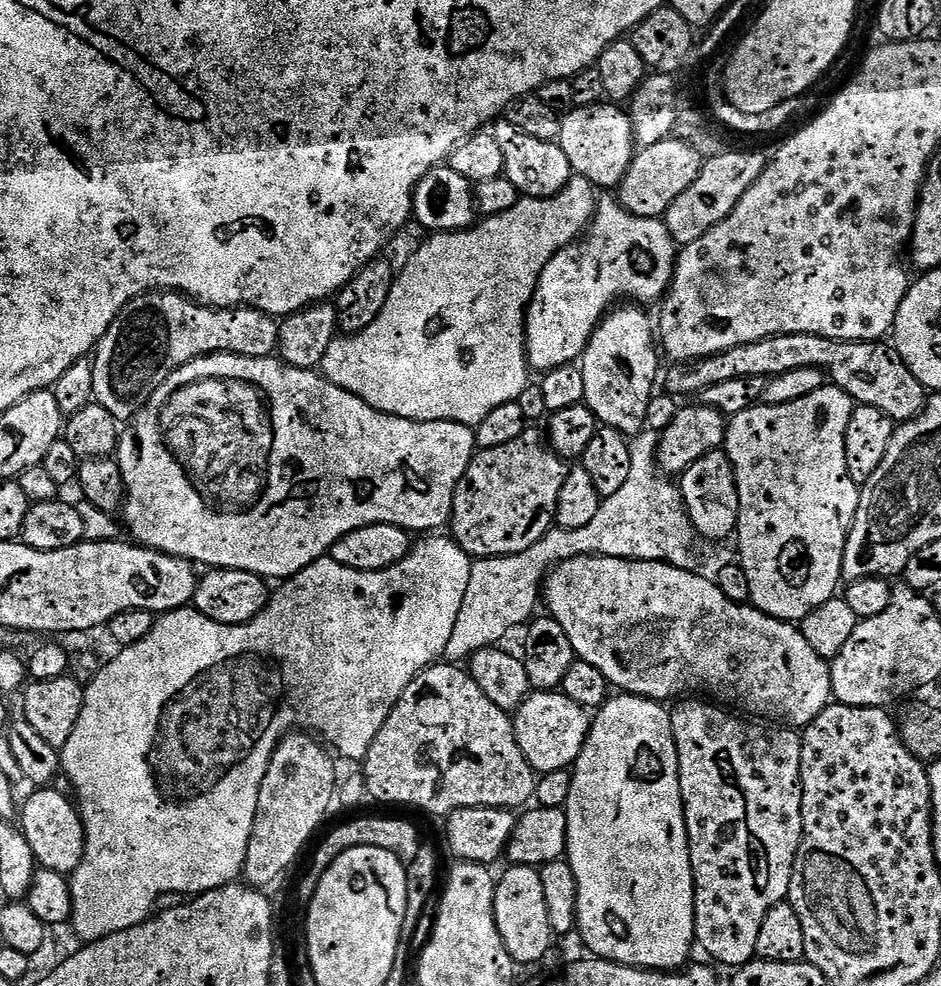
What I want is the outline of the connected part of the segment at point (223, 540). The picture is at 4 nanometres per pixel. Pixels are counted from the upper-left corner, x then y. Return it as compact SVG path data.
M276 358L265 359L255 366L257 368L254 379L240 378L240 386L244 390L244 402L238 402L238 418L244 424L244 430L248 434L252 434L253 384L258 388L258 430L260 430L260 392L262 392L262 426L264 426L264 407L268 409L270 406L272 407L270 424L278 426L280 432L282 432L282 428L284 428L284 432L288 432L288 442L272 444L272 448L268 448L268 452L272 452L272 456L262 455L260 457L260 460L268 460L268 464L272 464L272 476L268 476L268 484L272 484L272 480L280 480L280 484L272 484L272 488L268 488L268 496L264 496L264 504L256 504L256 512L248 512L248 516L220 516L220 512L208 512L208 508L204 508L204 504L200 504L200 501L196 500L196 496L192 496L192 488L188 488L188 484L185 484L186 480L181 479L183 473L178 468L136 468L136 472L123 472L126 492L130 497L126 504L128 524L132 527L131 539L135 543L145 548L157 549L171 556L181 556L183 560L193 561L197 565L209 564L207 567L212 570L253 572L265 578L273 578L272 576L296 578L307 573L317 560L325 559L331 553L333 546L343 536L348 536L351 532L379 524L389 524L394 528L406 528L413 534L419 534L419 532L431 530L432 520L444 520L451 512L453 515L454 505L458 500L458 489L462 482L462 474L466 474L478 448L475 431L469 425L454 424L447 420L411 420L401 416L392 416L388 412L370 406L365 400L355 396L353 392L348 392L345 388L339 388L337 384L332 384L319 371L289 366Z

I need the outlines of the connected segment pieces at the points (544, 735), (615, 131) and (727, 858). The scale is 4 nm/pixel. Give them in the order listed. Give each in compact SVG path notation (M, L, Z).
M533 691L528 699L515 709L516 741L528 765L537 774L571 769L584 743L588 741L590 716L582 705L574 703L563 691Z
M611 102L594 103L588 107L573 107L573 112L564 116L560 124L558 143L566 158L570 158L570 166L577 177L588 180L600 190L612 190L628 173L634 155L633 118L623 107Z
M688 698L677 703L671 709L672 733L678 750L678 770L680 771L680 793L684 803L684 821L688 831L688 849L692 863L692 877L696 887L696 944L704 947L720 964L725 964L729 970L743 968L756 956L758 934L766 914L776 904L785 903L790 890L792 867L800 849L800 840L804 837L802 826L802 802L800 801L800 759L802 746L801 733L783 726L769 726L764 722L753 722L751 719L739 720L731 711L725 710L719 703L705 702L700 698Z

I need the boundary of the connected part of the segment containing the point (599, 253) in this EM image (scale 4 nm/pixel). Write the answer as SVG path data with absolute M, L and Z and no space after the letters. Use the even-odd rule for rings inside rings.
M604 194L599 197L596 211L583 233L579 242L567 244L565 248L558 254L554 254L554 258L550 258L550 262L542 270L540 275L540 283L536 292L532 296L532 302L528 305L528 315L526 317L526 347L528 349L528 363L533 369L540 368L541 373L550 372L554 368L561 368L564 364L572 364L579 361L584 355L584 347L588 345L588 340L592 337L596 330L596 325L600 323L602 317L617 303L615 302L619 296L633 296L633 301L644 302L640 300L656 300L667 293L672 283L672 273L676 270L676 257L678 255L677 241L673 240L670 230L665 226L663 219L655 216L635 216L625 210L619 202L619 199L612 194Z

